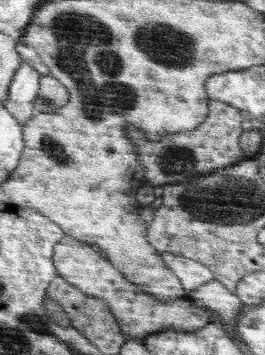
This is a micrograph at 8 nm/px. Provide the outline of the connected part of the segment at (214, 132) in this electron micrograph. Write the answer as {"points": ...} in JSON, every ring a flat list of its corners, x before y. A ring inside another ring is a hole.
{"points":[[210,100,210,114,202,126,191,131,180,131,164,136,164,142,148,142,144,136,138,138,136,148,140,148,140,161,148,164,146,184,160,187,166,184,188,183,192,176,210,172,216,168,230,166,242,161,242,146,238,146,238,136,242,132,240,110,228,103],[164,162,164,164,162,164],[186,180,186,182,184,182]]}

